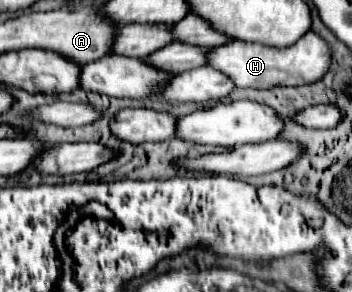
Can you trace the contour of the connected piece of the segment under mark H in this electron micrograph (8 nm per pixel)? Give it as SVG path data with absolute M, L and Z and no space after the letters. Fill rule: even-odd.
M306 32L288 48L268 48L256 42L228 42L206 52L206 66L226 74L238 88L270 88L270 86L300 86L322 78L330 66L330 48L314 34Z

